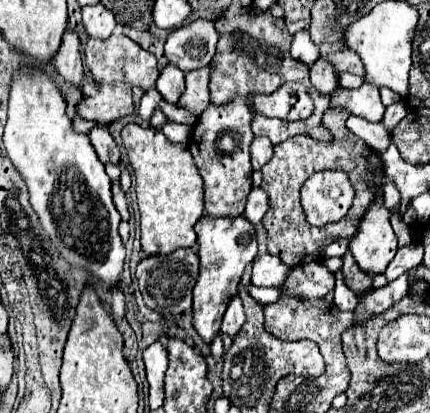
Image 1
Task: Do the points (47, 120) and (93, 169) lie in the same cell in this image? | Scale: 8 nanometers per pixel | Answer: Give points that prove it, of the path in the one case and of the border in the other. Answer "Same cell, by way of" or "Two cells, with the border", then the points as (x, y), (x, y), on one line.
Same cell, by way of (67, 147), (95, 167)

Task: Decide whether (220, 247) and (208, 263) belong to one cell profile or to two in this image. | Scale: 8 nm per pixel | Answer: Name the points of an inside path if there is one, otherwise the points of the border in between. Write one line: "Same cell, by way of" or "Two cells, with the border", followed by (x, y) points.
Same cell, by way of (216, 257)

